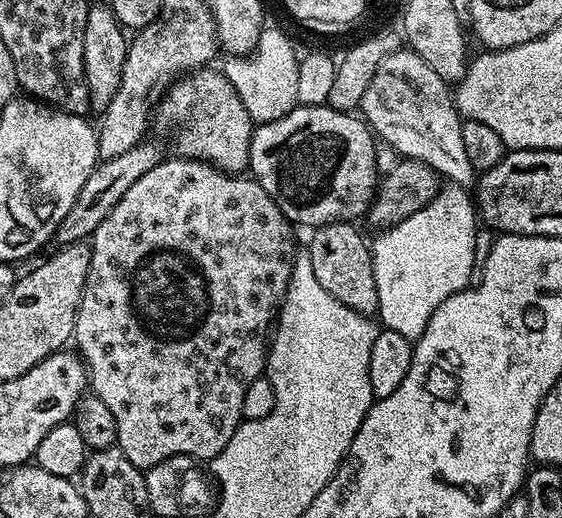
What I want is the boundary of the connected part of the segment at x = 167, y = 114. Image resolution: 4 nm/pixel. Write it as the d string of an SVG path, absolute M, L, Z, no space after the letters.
M202 68L182 74L161 96L155 118L173 129L173 146L182 158L205 162L226 174L240 175L248 167L255 124L239 100L239 92L220 69Z

